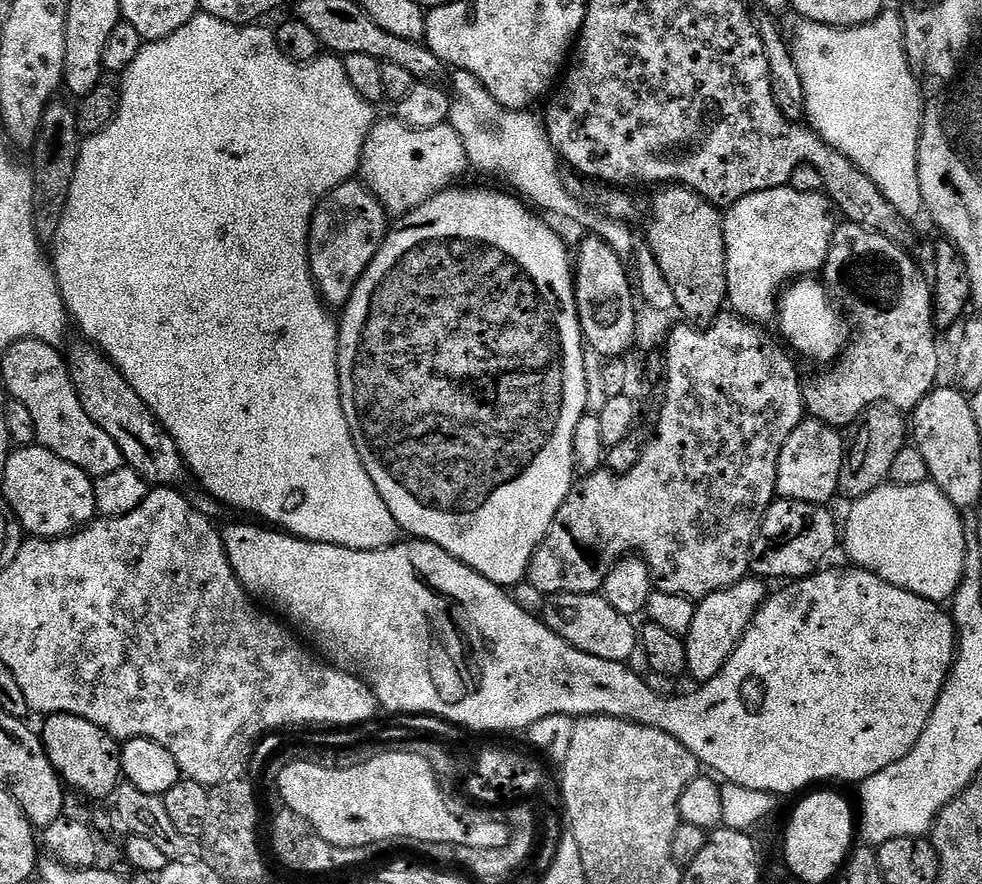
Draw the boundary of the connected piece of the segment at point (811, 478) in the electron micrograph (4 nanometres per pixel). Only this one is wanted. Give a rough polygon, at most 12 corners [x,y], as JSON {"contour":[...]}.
{"contour":[[805,418],[786,438],[776,496],[831,505],[845,449]]}

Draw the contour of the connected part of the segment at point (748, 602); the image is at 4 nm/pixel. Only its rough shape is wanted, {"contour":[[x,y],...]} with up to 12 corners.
{"contour":[[745,578],[696,604],[688,672],[712,679],[766,599]]}

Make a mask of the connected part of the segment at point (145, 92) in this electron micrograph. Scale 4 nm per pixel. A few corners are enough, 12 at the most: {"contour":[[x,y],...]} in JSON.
{"contour":[[148,42],[55,225],[68,311],[216,500],[398,540],[316,207],[343,59]]}

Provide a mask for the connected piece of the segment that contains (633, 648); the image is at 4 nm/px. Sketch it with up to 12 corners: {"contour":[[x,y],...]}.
{"contour":[[560,594],[542,619],[591,656],[631,661],[633,617],[600,594]]}

